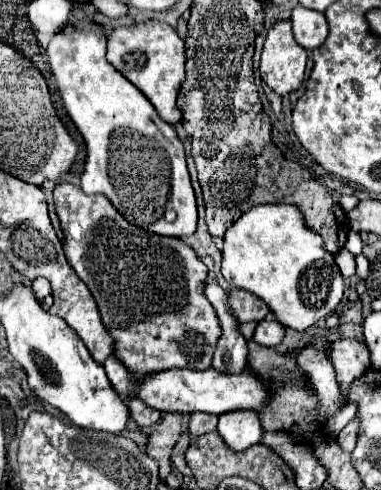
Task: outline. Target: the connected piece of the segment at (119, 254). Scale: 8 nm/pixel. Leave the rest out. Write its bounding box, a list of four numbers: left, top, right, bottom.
[54,182,220,380]

